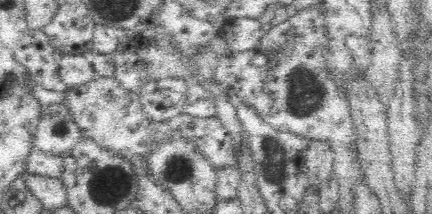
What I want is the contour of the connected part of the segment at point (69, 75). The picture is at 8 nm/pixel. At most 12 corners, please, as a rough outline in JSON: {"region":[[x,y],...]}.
{"region":[[60,55],[65,89],[95,80],[92,63],[82,55]]}

